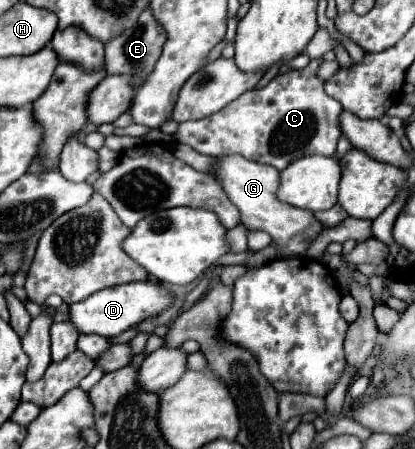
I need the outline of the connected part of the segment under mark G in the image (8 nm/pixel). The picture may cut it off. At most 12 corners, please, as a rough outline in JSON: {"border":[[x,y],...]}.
{"border":[[240,155],[212,173],[240,209],[266,231],[278,257],[304,255],[324,229],[310,211],[278,203],[280,173]]}

